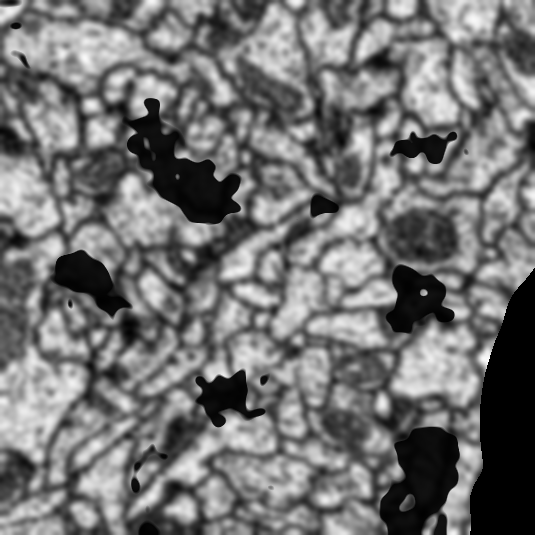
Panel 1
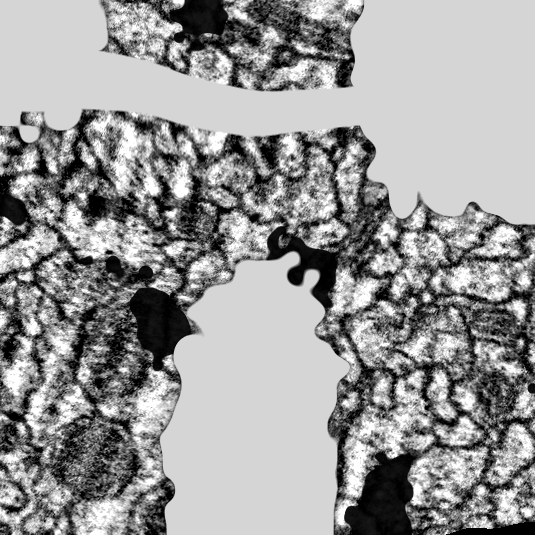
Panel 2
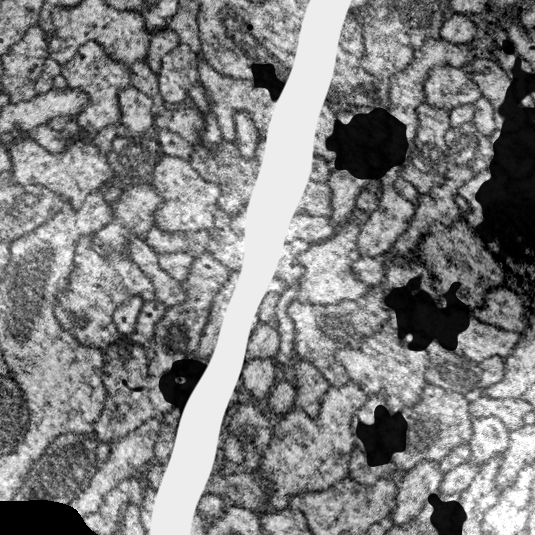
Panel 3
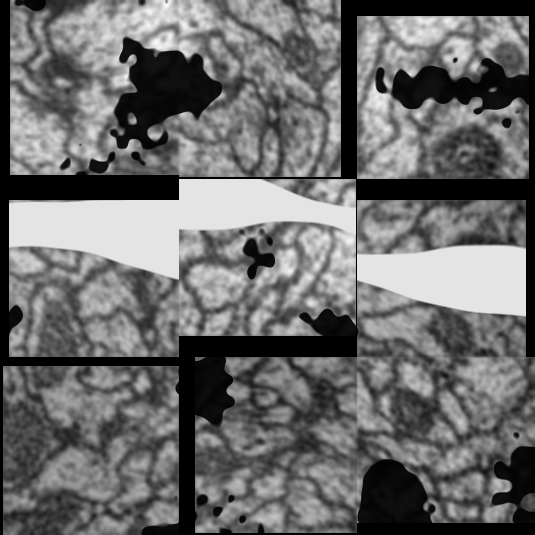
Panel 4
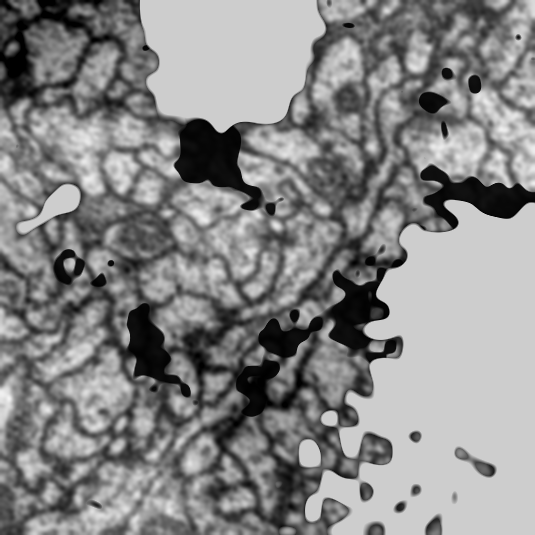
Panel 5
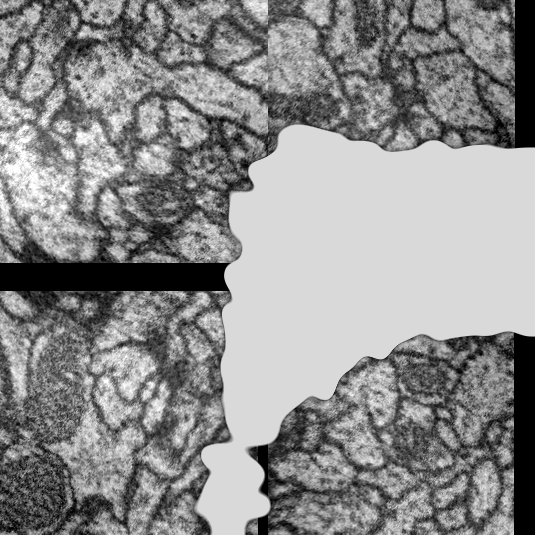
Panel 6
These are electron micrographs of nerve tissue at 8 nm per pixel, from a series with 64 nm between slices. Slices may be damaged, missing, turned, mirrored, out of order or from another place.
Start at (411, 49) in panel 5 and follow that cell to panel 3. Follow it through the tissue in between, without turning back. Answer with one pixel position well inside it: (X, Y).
(457, 29)

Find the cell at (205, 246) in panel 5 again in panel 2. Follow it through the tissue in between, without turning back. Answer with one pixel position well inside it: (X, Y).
(305, 202)

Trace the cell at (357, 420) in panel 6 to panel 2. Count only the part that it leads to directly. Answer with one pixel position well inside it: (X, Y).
(438, 392)

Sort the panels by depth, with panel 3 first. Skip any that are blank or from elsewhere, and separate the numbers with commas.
3, 2, 1, 6, 4, 5

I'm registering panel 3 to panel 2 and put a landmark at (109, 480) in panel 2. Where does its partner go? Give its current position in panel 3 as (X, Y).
(9, 441)

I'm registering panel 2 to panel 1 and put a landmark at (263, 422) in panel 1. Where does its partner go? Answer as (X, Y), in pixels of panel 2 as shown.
(411, 413)

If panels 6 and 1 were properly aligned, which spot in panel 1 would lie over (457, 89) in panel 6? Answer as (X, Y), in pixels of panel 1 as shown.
(430, 78)

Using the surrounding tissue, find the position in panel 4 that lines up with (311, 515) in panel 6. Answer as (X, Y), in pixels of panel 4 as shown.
(333, 475)

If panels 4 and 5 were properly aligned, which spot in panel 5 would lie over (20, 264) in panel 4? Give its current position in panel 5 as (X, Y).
(1, 323)

